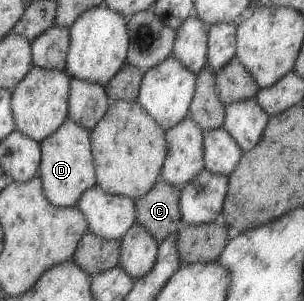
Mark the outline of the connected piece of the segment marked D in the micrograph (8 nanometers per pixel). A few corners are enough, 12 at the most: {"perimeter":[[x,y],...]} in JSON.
{"perimeter":[[67,117],[39,143],[47,200],[77,204],[96,184],[90,130]]}

